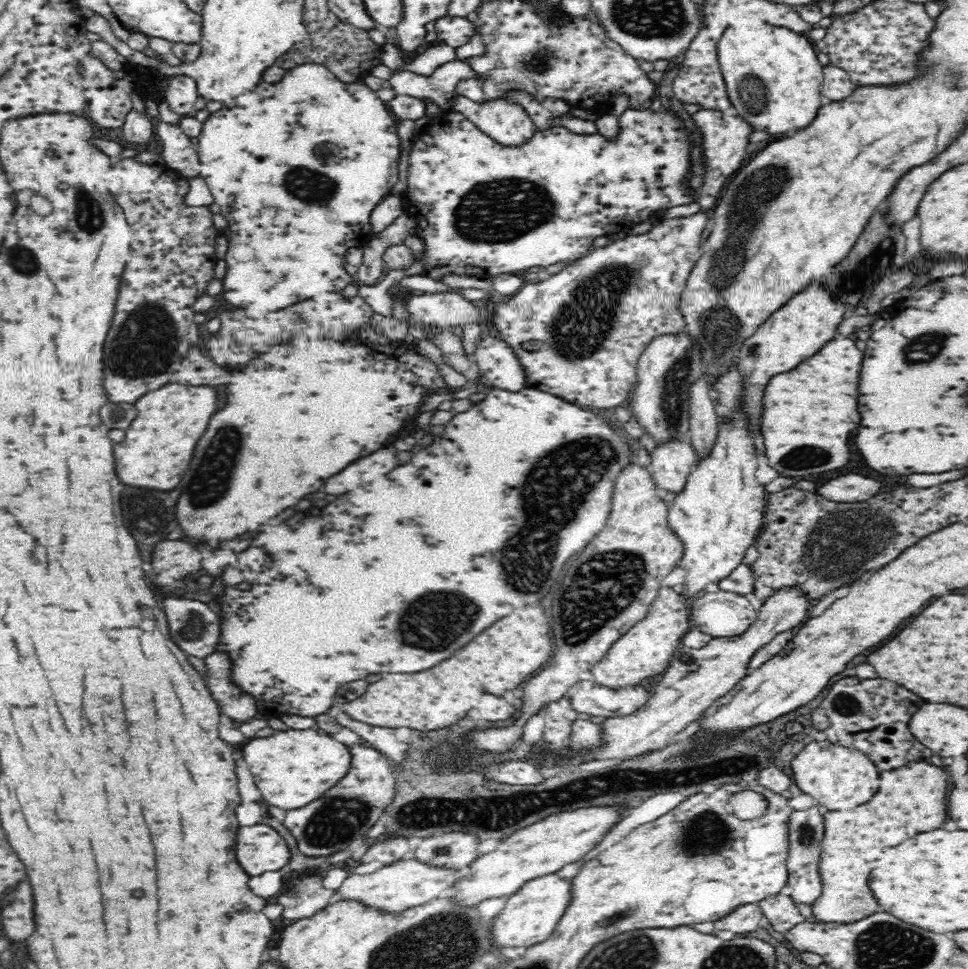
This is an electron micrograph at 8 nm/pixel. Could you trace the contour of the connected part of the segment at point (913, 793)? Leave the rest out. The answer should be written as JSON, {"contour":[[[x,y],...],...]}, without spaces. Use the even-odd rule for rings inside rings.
{"contour":[[[916,762],[892,772],[882,772],[882,786],[870,802],[854,810],[832,810],[824,814],[826,836],[822,840],[822,855],[818,862],[822,892],[812,902],[811,920],[848,924],[880,910],[868,886],[868,874],[878,852],[898,846],[920,832],[944,828],[948,818],[946,784],[948,776],[944,770]]]}

